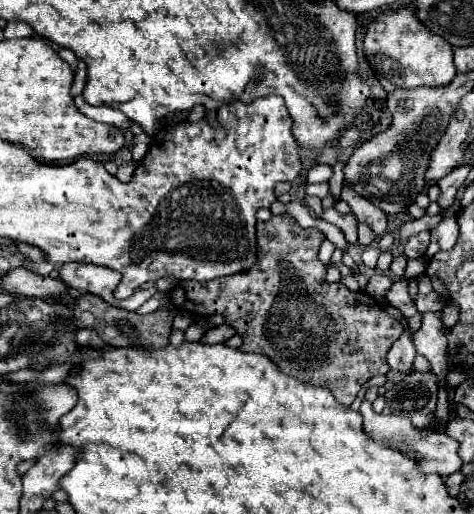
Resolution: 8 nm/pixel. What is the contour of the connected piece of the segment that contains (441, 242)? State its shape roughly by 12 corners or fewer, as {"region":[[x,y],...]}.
{"region":[[444,217],[430,231],[430,247],[426,257],[452,249],[458,239],[458,223],[454,217]]}

